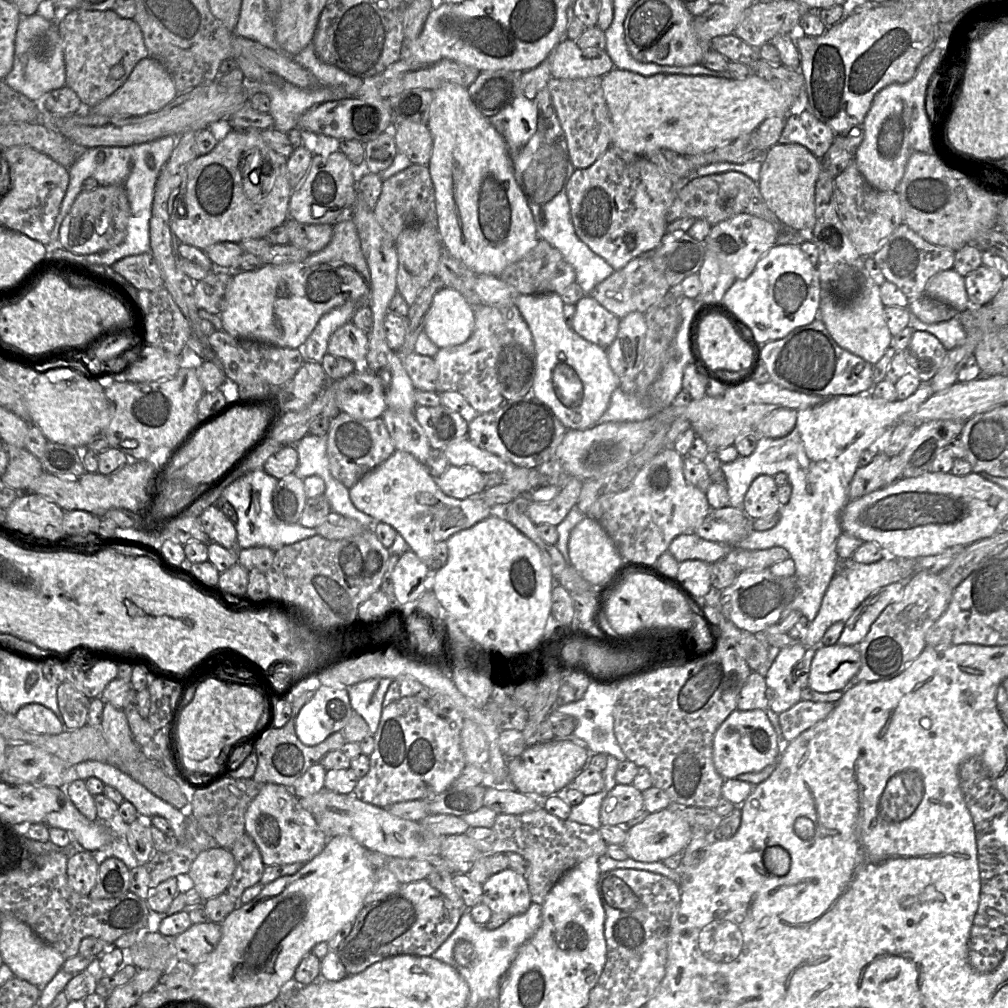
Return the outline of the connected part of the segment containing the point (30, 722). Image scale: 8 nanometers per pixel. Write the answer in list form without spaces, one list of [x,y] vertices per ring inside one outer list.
[[[41,704],[24,705],[18,710],[15,717],[28,732],[49,735],[63,732],[63,725],[53,711]]]

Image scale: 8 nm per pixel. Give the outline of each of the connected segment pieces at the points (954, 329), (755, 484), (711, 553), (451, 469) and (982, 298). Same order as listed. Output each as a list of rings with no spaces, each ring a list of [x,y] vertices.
[[[958,313],[948,321],[933,324],[926,324],[911,315],[909,326],[915,331],[925,331],[934,335],[947,351],[961,345],[966,337],[966,332],[958,319]]]
[[[759,475],[751,483],[743,502],[743,510],[751,519],[772,516],[779,512],[778,486],[773,476]]]
[[[689,533],[674,538],[667,551],[679,563],[685,560],[702,560],[712,564],[724,559],[732,548],[733,545],[708,541],[695,533]]]
[[[449,465],[435,480],[444,494],[456,499],[465,499],[485,489],[484,474],[472,466]]]
[[[985,265],[979,266],[965,277],[965,288],[970,306],[988,304],[1004,286],[1000,273]]]

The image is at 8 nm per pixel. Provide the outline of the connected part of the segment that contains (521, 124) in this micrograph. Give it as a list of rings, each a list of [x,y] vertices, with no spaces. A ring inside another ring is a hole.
[[[547,57],[537,67],[521,74],[517,84],[517,93],[513,100],[496,115],[488,117],[488,119],[506,143],[515,180],[531,209],[539,239],[546,240],[561,253],[563,260],[575,270],[575,282],[582,288],[585,295],[589,295],[597,284],[615,271],[604,259],[593,253],[578,238],[572,224],[567,197],[567,184],[575,168],[570,160],[566,138],[548,89],[548,82],[551,78],[550,63]],[[527,90],[535,90],[535,97],[532,99],[528,98],[526,96]]]

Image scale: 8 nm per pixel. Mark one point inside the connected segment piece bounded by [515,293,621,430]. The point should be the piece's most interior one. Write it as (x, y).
(573, 377)

